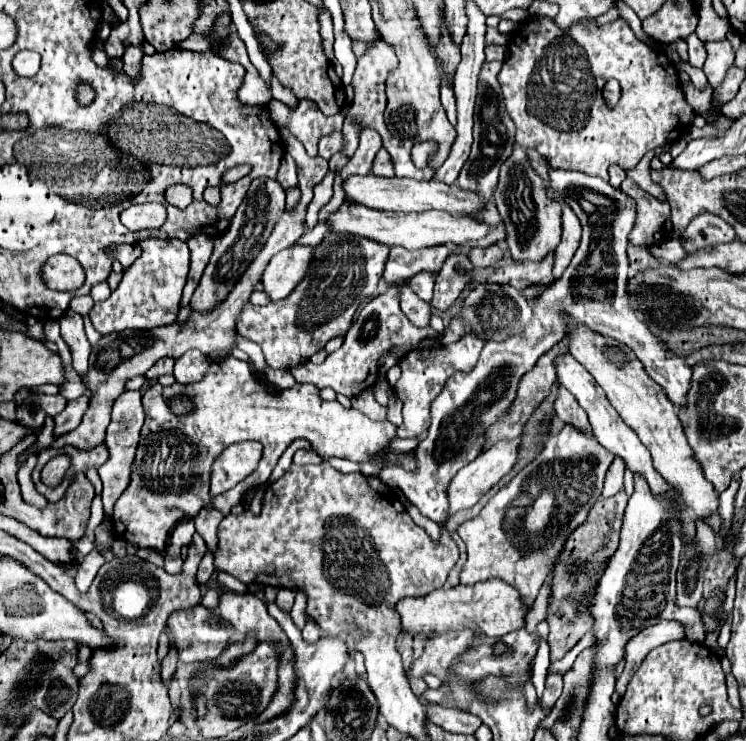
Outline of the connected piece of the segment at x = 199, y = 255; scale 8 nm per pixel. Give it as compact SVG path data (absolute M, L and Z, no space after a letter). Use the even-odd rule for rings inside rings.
M195 234L189 238L189 250L191 250L191 280L187 280L187 286L183 290L183 306L191 302L191 296L199 284L199 278L209 262L213 240L207 234Z

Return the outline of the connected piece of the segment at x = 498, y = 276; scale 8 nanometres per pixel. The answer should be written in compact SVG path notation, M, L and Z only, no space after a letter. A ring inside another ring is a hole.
M553 254L541 262L513 262L509 266L497 268L487 280L495 284L509 284L517 290L523 290L523 286L531 284L547 286L551 282L551 262Z

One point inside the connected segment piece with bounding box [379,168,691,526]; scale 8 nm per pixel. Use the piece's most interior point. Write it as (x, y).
(593, 291)

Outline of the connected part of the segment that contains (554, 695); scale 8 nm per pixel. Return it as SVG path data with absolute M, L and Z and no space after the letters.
M547 672L545 692L543 692L543 696L541 696L541 704L543 704L543 706L551 706L551 704L559 698L561 688L563 688L563 676L561 676L561 674L555 674L555 672Z

